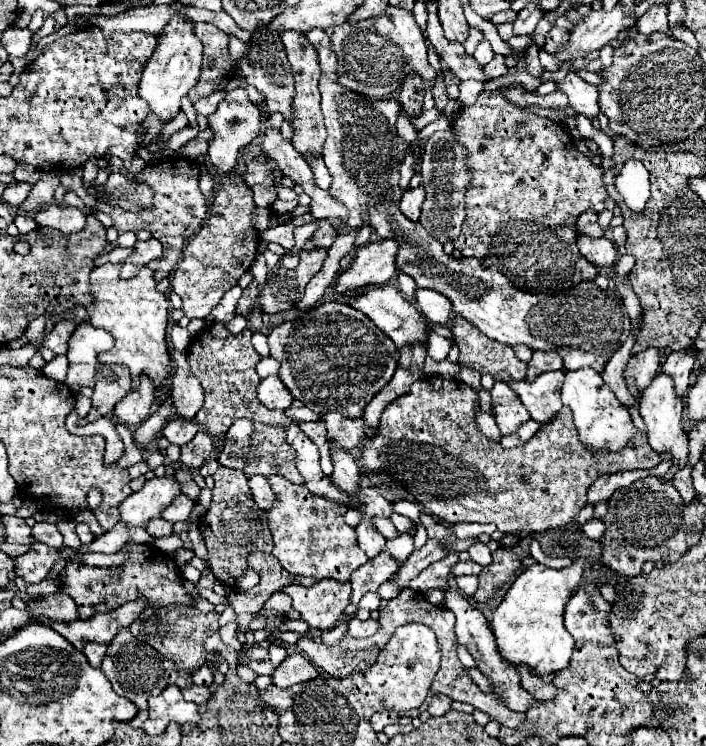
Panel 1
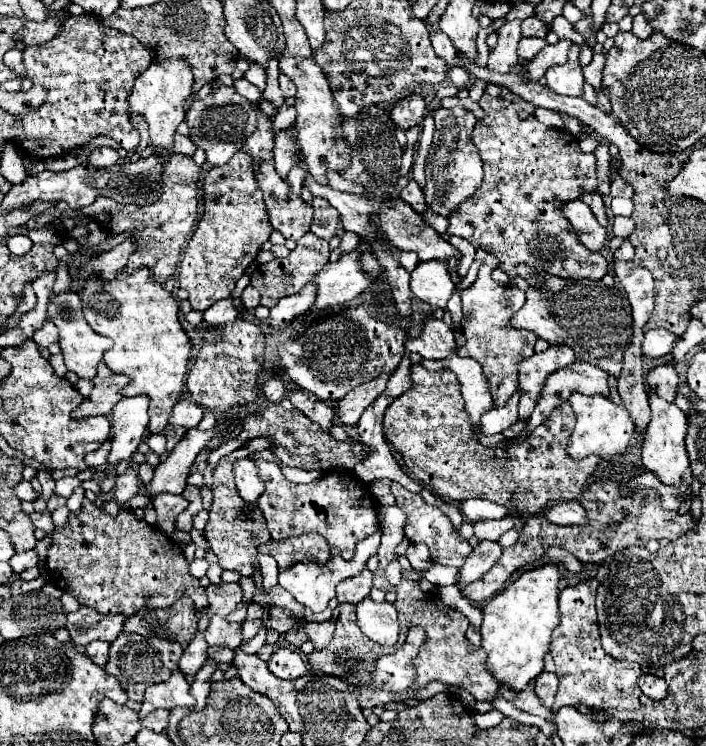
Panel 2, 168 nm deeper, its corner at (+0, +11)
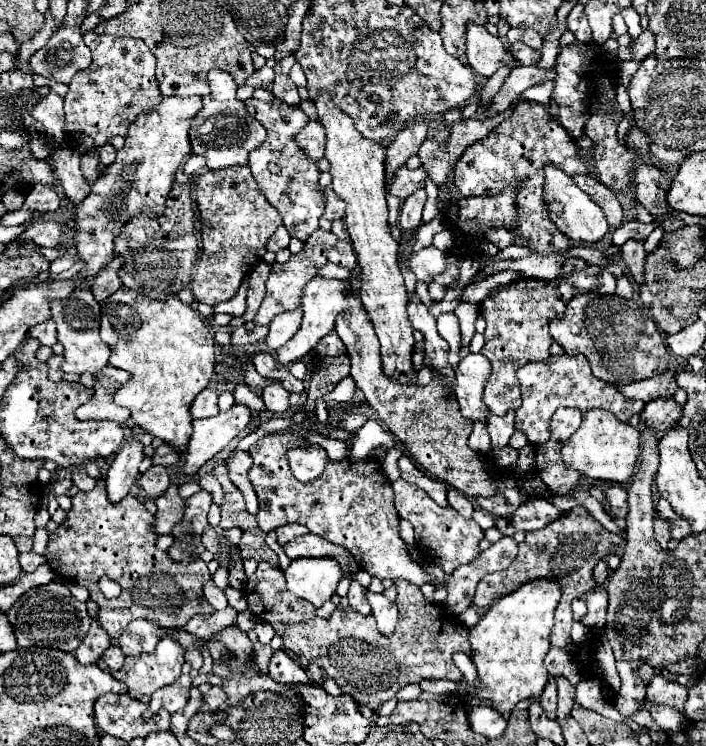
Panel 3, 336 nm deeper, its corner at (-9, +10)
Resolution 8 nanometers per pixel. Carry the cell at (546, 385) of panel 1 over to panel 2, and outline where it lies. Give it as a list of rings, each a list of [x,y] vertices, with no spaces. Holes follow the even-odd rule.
[[[574,361],[566,365],[564,369],[558,369],[546,377],[546,383],[542,387],[542,393],[536,401],[536,407],[530,415],[528,429],[518,439],[530,435],[540,423],[546,421],[546,417],[552,413],[558,403],[566,401],[572,391],[580,391],[586,395],[608,395],[608,373],[586,363],[586,361]]]

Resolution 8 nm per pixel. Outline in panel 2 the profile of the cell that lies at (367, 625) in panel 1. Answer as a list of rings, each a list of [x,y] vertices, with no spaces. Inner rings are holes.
[[[370,597],[356,605],[358,625],[366,637],[380,645],[396,645],[398,619],[392,603],[374,603]]]

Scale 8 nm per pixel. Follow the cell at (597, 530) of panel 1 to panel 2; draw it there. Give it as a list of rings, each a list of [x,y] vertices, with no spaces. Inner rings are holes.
[[[566,501],[550,507],[546,511],[546,519],[556,525],[584,525],[586,509],[578,501]]]

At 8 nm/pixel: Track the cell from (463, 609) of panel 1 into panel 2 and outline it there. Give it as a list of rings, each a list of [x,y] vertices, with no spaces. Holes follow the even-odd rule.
[[[500,683],[500,685],[498,685],[498,693],[500,693],[504,699],[508,699],[514,707],[518,707],[518,709],[522,709],[522,711],[540,715],[540,717],[544,717],[544,719],[548,719],[548,721],[554,719],[552,711],[546,709],[546,707],[540,703],[538,695],[534,693],[534,685],[526,687],[524,691],[514,691],[514,689],[510,689],[510,687],[506,687],[506,685]]]

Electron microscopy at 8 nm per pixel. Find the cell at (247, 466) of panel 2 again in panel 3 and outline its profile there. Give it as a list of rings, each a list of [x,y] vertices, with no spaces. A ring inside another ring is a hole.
[[[235,450],[231,454],[231,458],[225,462],[227,470],[229,470],[229,480],[241,490],[241,494],[245,496],[245,502],[247,502],[247,510],[251,514],[257,514],[259,510],[259,502],[255,498],[255,490],[247,478],[247,470],[251,468],[251,456],[247,452],[241,452],[241,450]]]

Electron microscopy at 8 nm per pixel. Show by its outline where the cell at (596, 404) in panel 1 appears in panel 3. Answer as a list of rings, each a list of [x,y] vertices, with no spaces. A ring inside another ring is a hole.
[[[595,408],[583,416],[579,430],[563,444],[561,456],[567,468],[577,470],[585,478],[625,484],[635,472],[639,460],[639,446],[641,446],[641,436],[631,424],[619,422],[615,414]]]

